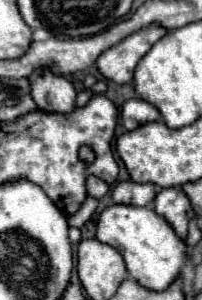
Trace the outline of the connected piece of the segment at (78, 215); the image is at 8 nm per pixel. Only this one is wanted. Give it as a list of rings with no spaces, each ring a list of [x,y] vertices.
[[[86,197],[86,201],[82,203],[82,207],[80,207],[74,215],[68,217],[68,225],[70,225],[70,227],[82,227],[82,225],[94,215],[96,207],[98,207],[98,199]]]

